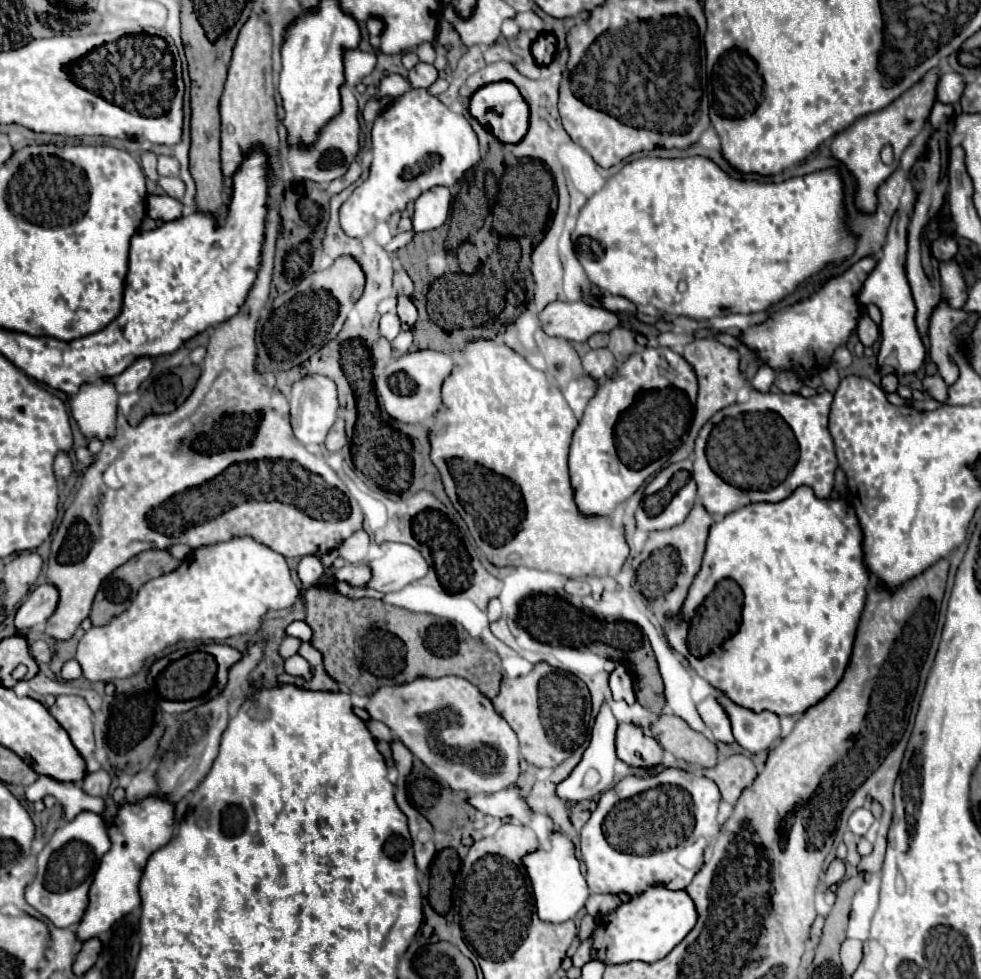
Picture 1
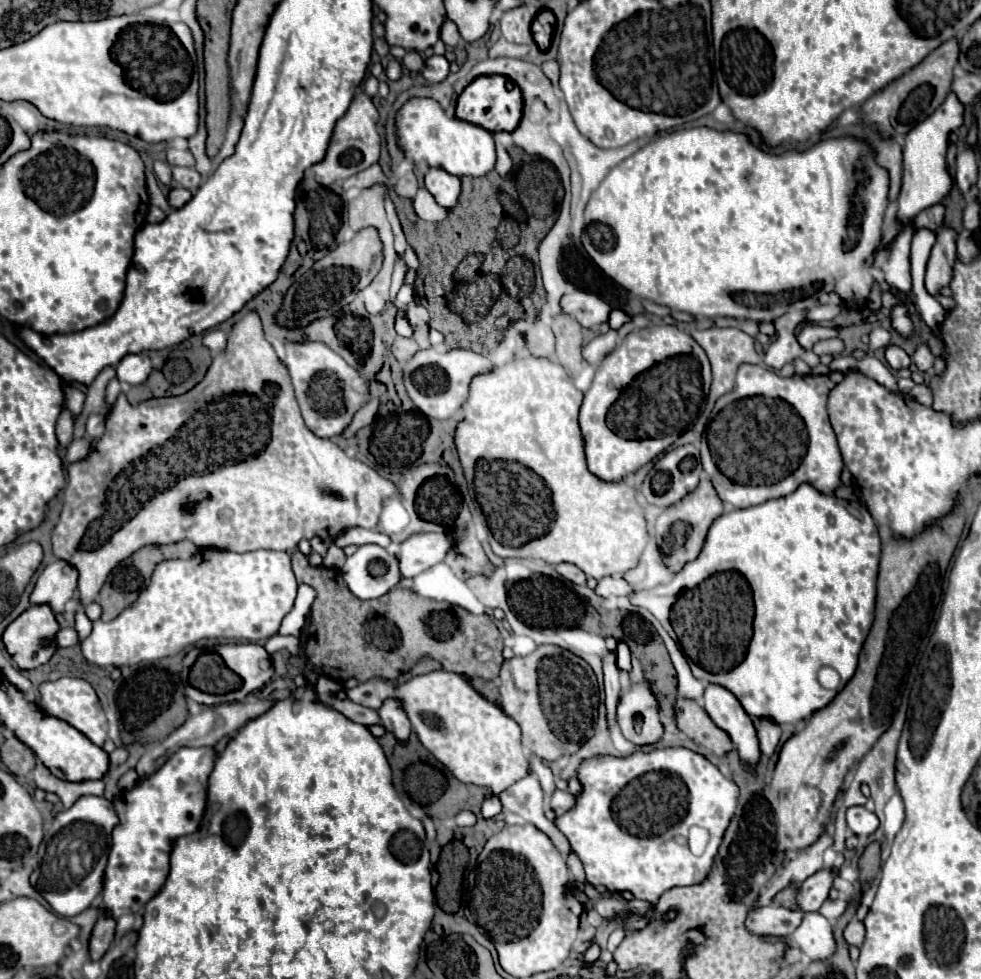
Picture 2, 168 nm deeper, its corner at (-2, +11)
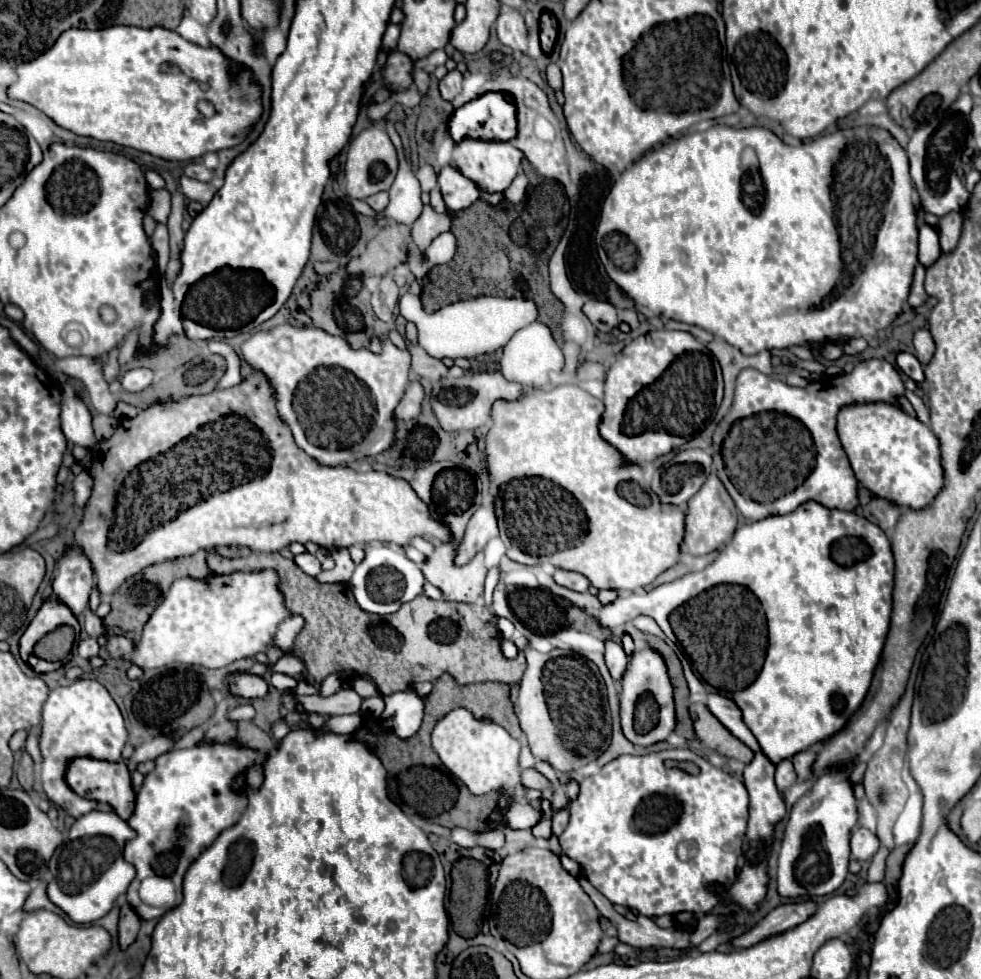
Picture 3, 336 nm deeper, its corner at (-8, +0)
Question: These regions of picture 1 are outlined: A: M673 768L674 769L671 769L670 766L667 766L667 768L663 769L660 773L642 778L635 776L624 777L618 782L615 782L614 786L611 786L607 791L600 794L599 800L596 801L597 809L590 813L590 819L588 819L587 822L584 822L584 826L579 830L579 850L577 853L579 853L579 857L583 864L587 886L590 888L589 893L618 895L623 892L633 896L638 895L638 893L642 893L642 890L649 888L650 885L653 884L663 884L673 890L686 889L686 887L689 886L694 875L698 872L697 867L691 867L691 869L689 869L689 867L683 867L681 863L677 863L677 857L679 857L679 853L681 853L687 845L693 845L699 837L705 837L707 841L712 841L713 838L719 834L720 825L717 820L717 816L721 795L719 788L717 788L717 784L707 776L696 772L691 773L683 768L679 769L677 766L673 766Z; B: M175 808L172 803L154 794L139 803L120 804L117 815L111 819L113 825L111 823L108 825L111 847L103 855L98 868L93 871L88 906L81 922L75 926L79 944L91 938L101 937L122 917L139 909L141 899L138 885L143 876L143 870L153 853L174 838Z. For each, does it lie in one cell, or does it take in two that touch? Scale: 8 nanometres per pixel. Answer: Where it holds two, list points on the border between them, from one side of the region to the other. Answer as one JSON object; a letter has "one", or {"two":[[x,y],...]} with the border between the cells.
{"A":"one","B":"one"}

